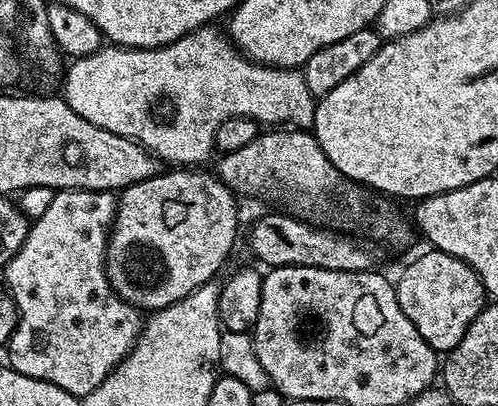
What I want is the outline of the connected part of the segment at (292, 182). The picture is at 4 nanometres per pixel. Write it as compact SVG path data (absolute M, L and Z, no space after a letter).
M311 130L273 131L276 131L273 135L261 133L254 141L250 141L250 145L219 156L220 164L214 167L215 174L233 193L240 197L261 195L264 199L277 199L288 206L285 208L296 206L295 210L301 216L317 215L320 218L317 220L329 228L344 233L359 233L361 236L369 235L388 247L404 247L411 241L414 236L413 224L409 220L407 223L391 207L391 202L372 203L373 196L365 188L338 173L338 169L334 169L330 163L330 157L322 153L322 145L318 145Z

